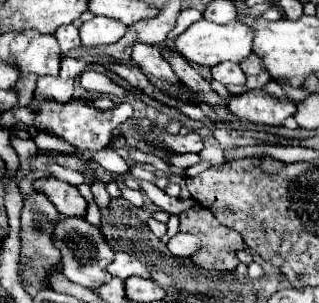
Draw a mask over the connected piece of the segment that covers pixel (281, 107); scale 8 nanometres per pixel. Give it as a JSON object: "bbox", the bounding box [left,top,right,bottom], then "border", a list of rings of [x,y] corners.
{"bbox":[229,89,295,127],"border":[[[247,89],[229,99],[229,111],[249,123],[279,127],[283,119],[295,113],[295,105],[291,101],[275,101],[263,89]]]}

